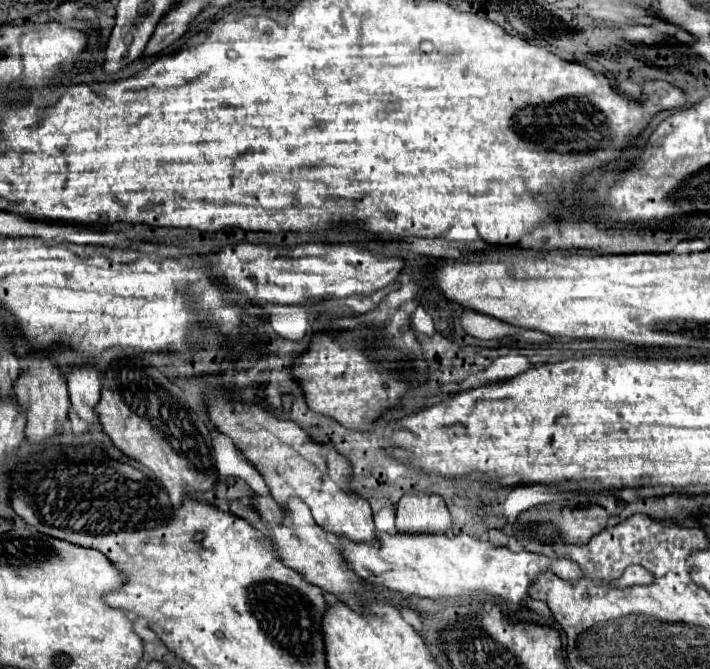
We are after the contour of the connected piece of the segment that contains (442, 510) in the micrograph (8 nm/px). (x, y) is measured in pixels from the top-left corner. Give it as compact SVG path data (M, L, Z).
M409 492L397 504L397 530L401 534L451 534L451 514L441 496Z

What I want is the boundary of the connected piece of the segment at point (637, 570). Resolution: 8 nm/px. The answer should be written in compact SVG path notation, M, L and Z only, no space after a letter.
M629 566L625 574L617 580L611 580L609 586L615 588L629 588L629 586L647 586L653 582L653 574L643 566Z

